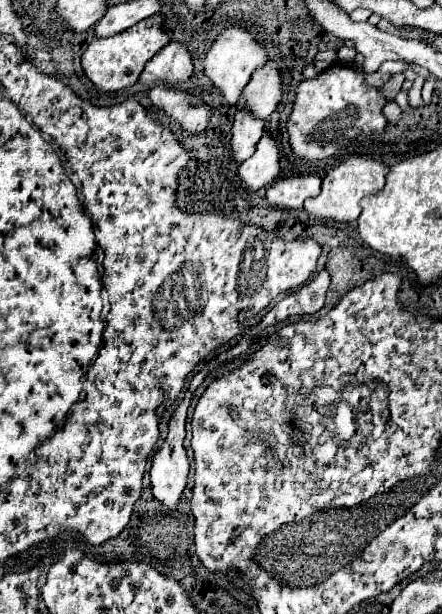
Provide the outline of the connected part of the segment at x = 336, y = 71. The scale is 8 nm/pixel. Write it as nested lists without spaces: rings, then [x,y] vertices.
[[[337,61],[317,79],[303,79],[297,85],[295,107],[287,121],[291,149],[297,157],[303,157],[307,161],[335,157],[347,139],[353,139],[359,133],[369,135],[385,129],[385,103],[387,99],[379,93],[379,89],[365,85],[361,73]]]

